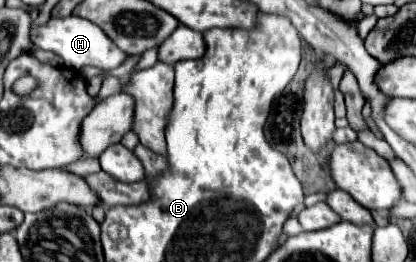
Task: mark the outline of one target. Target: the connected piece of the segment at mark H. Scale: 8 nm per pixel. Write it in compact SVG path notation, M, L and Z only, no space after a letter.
M64 17L64 19L50 19L48 23L32 29L30 33L32 45L44 51L54 51L56 55L60 55L64 59L64 65L70 69L80 69L80 67L98 67L102 71L110 71L120 67L126 61L126 53L118 51L118 47L114 47L114 43L110 41L110 37L94 23L82 19L82 17Z

